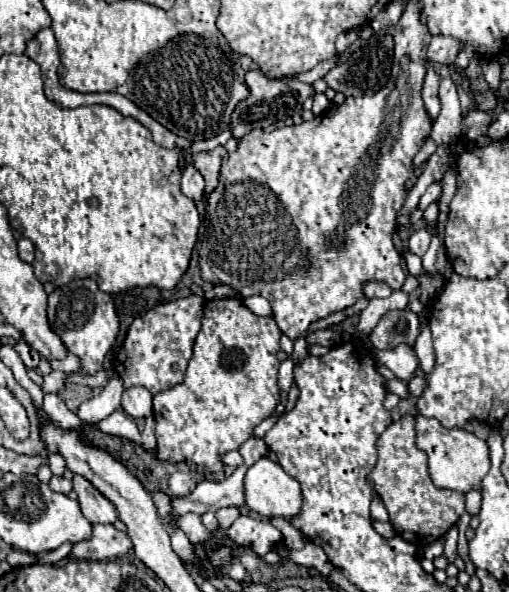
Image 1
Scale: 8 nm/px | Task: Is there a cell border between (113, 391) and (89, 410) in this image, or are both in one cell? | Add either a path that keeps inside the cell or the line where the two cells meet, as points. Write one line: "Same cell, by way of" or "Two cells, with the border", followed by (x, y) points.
Same cell, by way of (101, 403)

